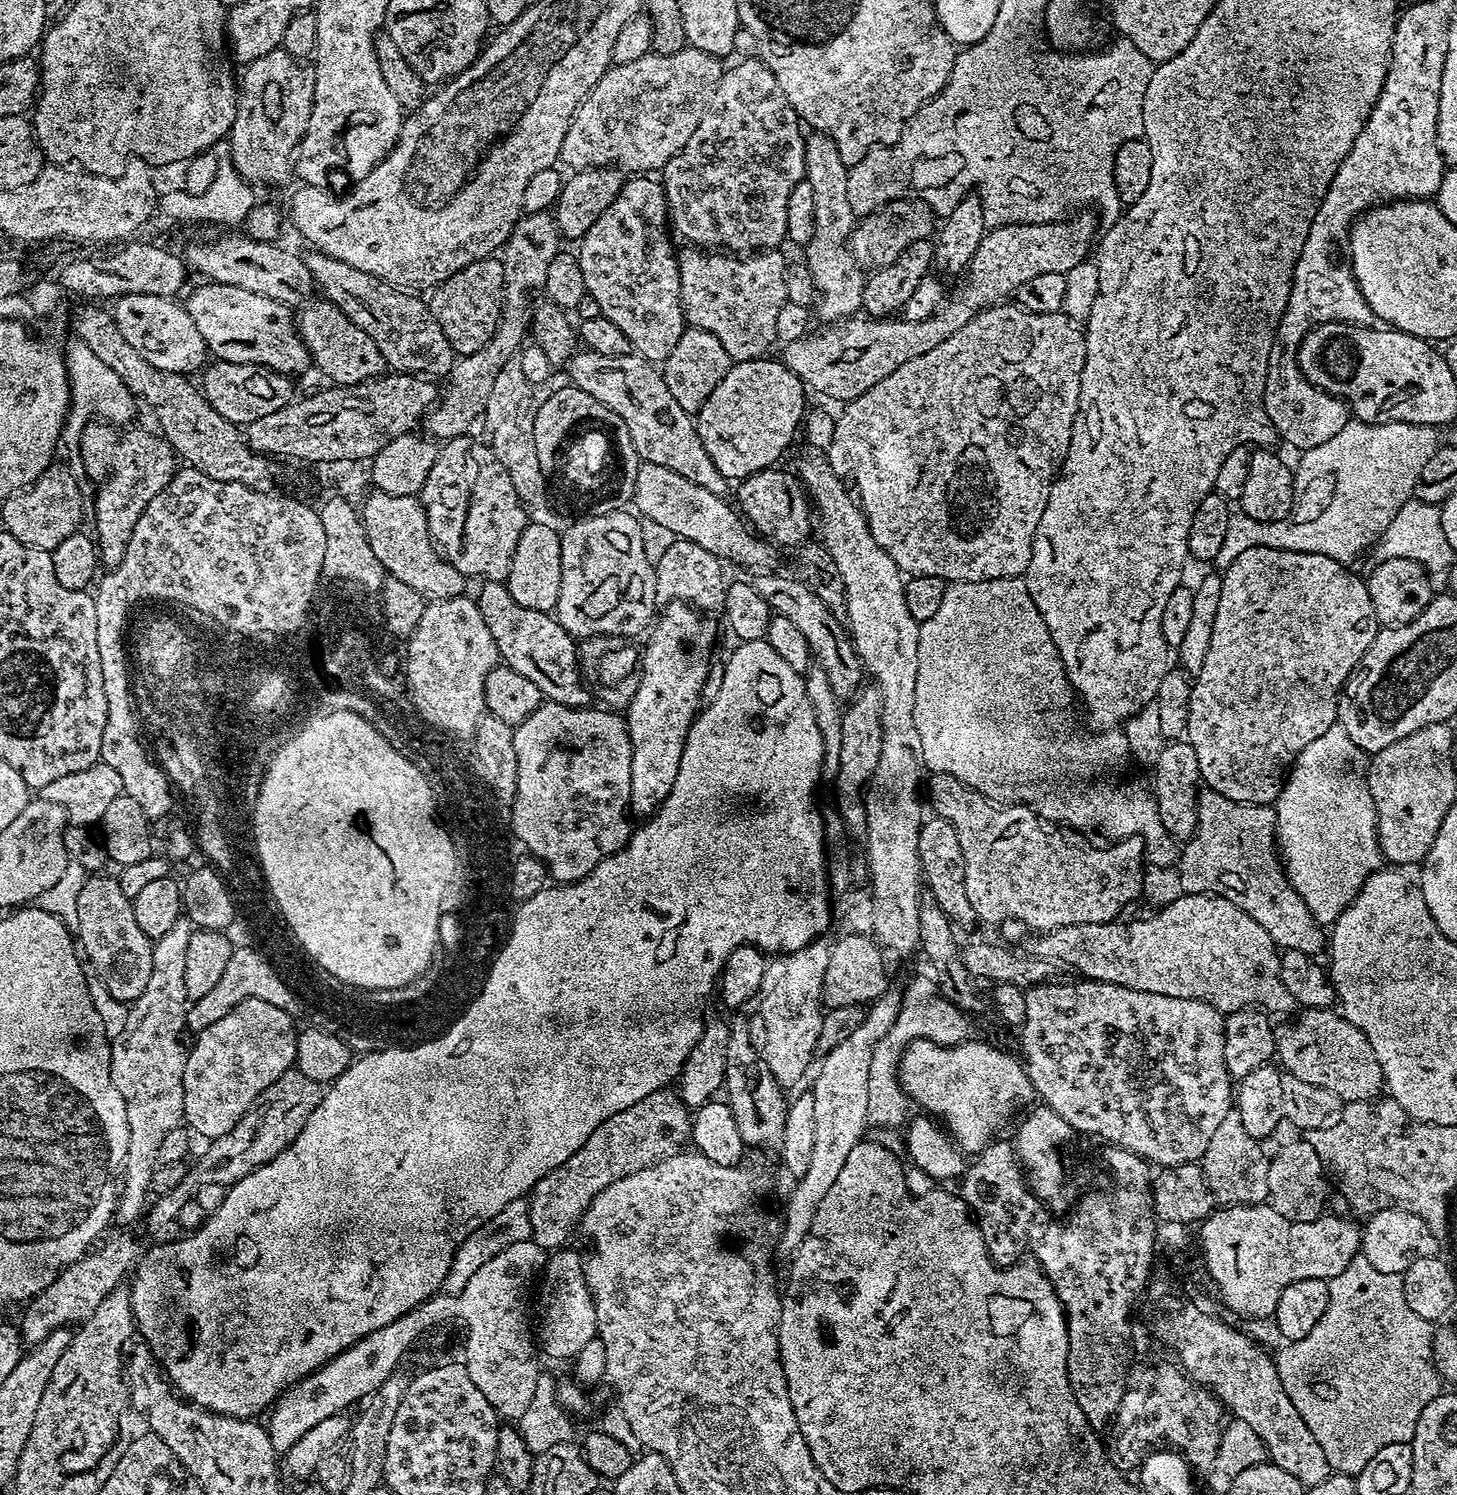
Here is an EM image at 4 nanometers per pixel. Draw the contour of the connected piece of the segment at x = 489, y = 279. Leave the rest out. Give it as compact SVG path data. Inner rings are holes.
M499 259L479 260L436 285L430 307L456 354L483 353L504 314L504 266Z

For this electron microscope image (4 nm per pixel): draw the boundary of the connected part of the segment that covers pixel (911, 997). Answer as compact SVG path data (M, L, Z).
M931 975L918 976L904 988L899 1016L890 1032L875 1046L870 1064L867 1114L871 1125L892 1130L905 1123L904 1118L907 1108L910 1108L910 1101L900 1084L898 1073L904 1049L918 1039L935 1040L945 1046L963 1043L970 1034L967 1020L967 1015L956 1004L941 995Z

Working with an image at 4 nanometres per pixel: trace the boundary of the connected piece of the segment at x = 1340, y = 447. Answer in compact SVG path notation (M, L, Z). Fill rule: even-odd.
M1350 422L1330 442L1322 442L1322 446L1314 446L1299 457L1300 465L1295 465L1292 481L1292 509L1284 520L1274 520L1260 524L1257 520L1249 520L1240 514L1229 519L1226 538L1222 541L1222 550L1214 564L1223 570L1238 558L1245 550L1251 548L1277 548L1291 552L1309 552L1322 554L1326 558L1336 560L1345 566L1359 552L1373 547L1380 535L1390 526L1390 518L1398 514L1403 504L1412 496L1412 488L1416 485L1418 470L1429 460L1437 447L1438 440L1432 437L1433 429L1419 424L1361 424Z

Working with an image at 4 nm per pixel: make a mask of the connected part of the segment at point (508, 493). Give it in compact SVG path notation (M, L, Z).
M509 473L502 478L500 476L494 478L494 482L490 482L490 476L470 476L470 486L466 490L466 498L474 498L476 492L480 492L478 500L482 498L478 502L478 504L482 504L482 510L478 510L482 514L472 514L470 520L462 520L462 523L468 528L468 533L466 533L468 535L468 554L460 554L456 568L466 578L481 576L479 579L484 582L504 582L507 581L512 570L512 559L518 546L518 538L522 538L522 534L530 522L504 522L504 516L500 518L500 514L494 514L494 510L488 506L498 508L498 512L500 510L508 512L506 504L512 506L512 502L514 502L512 494L514 494L514 498L522 498L522 496Z

